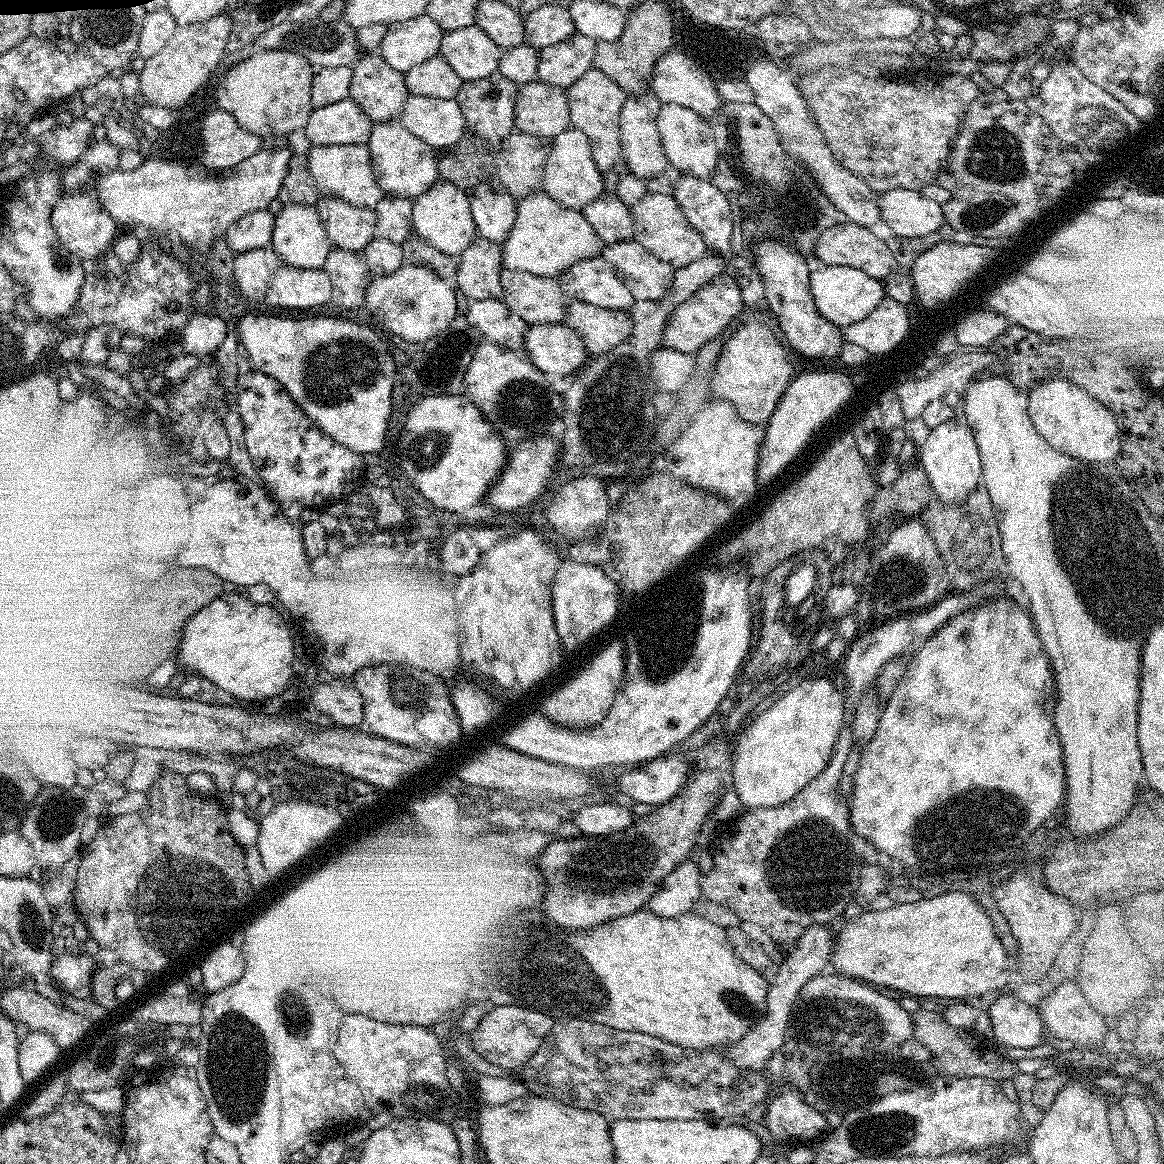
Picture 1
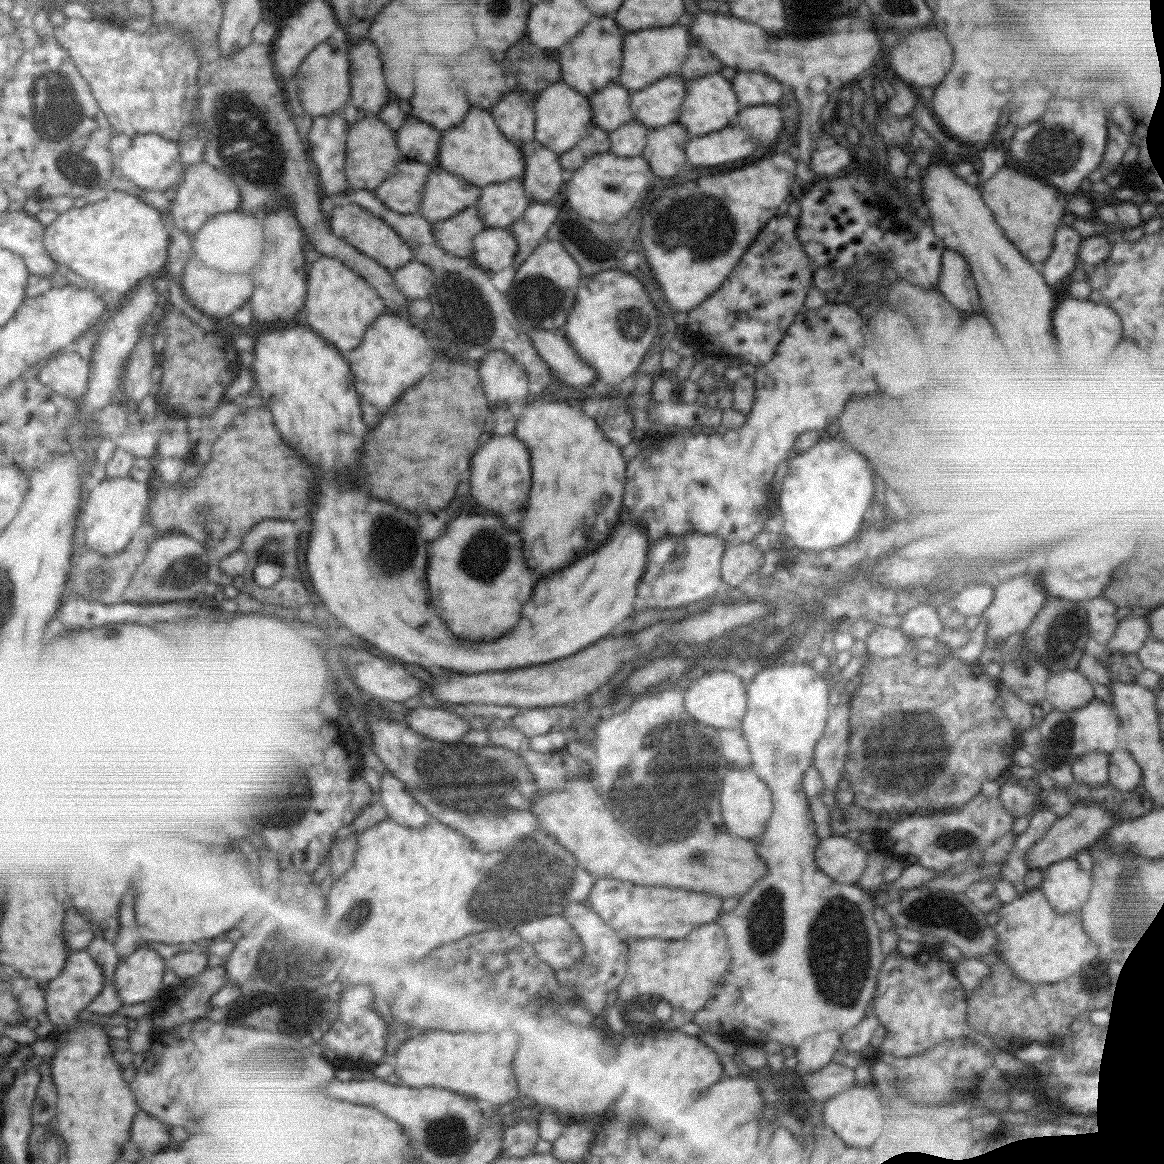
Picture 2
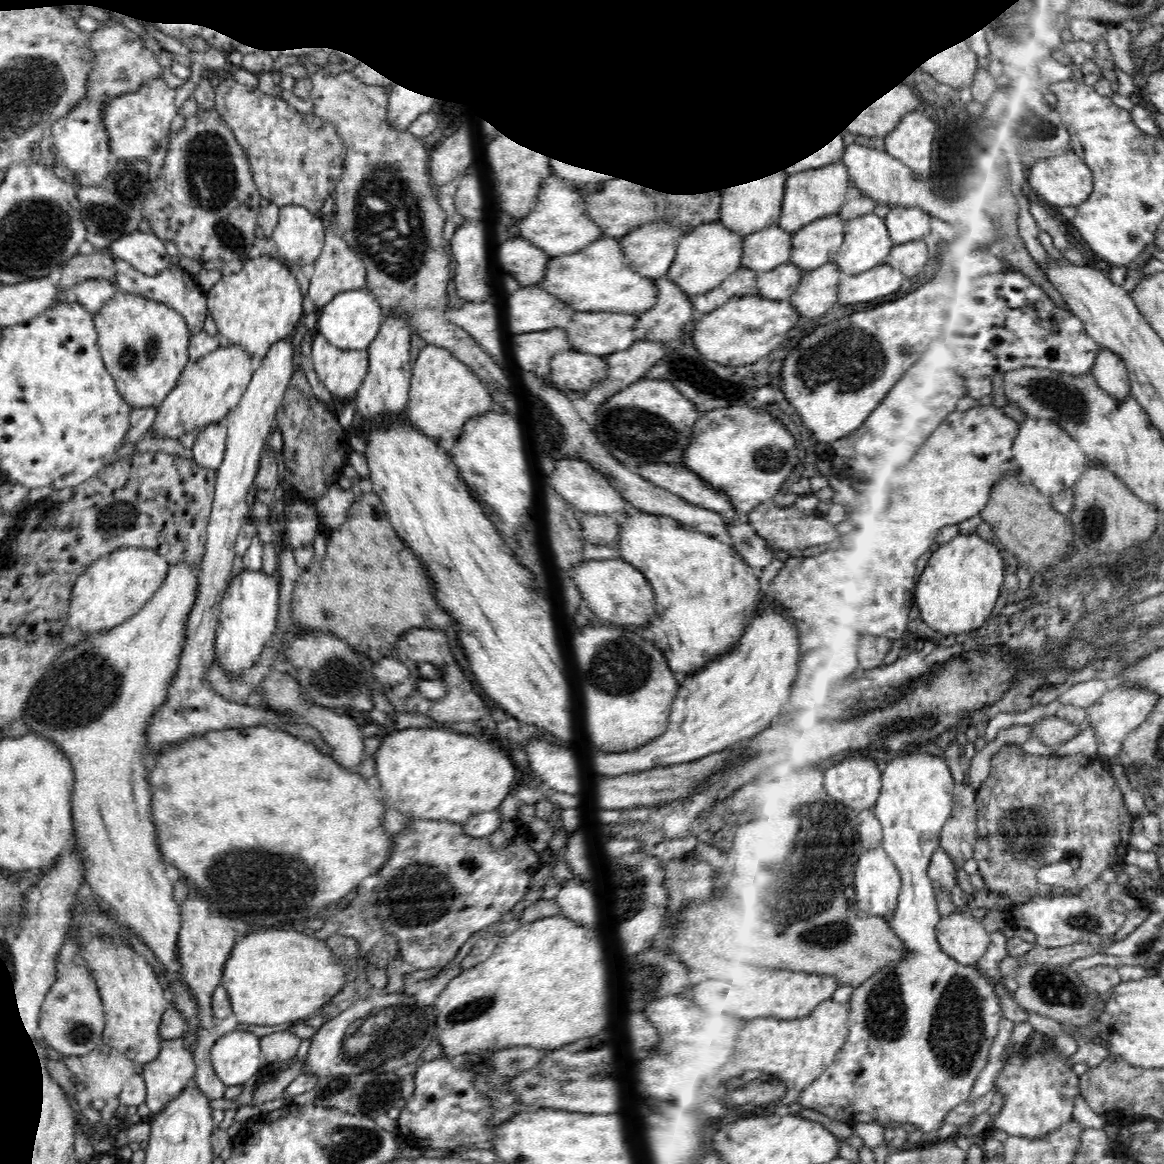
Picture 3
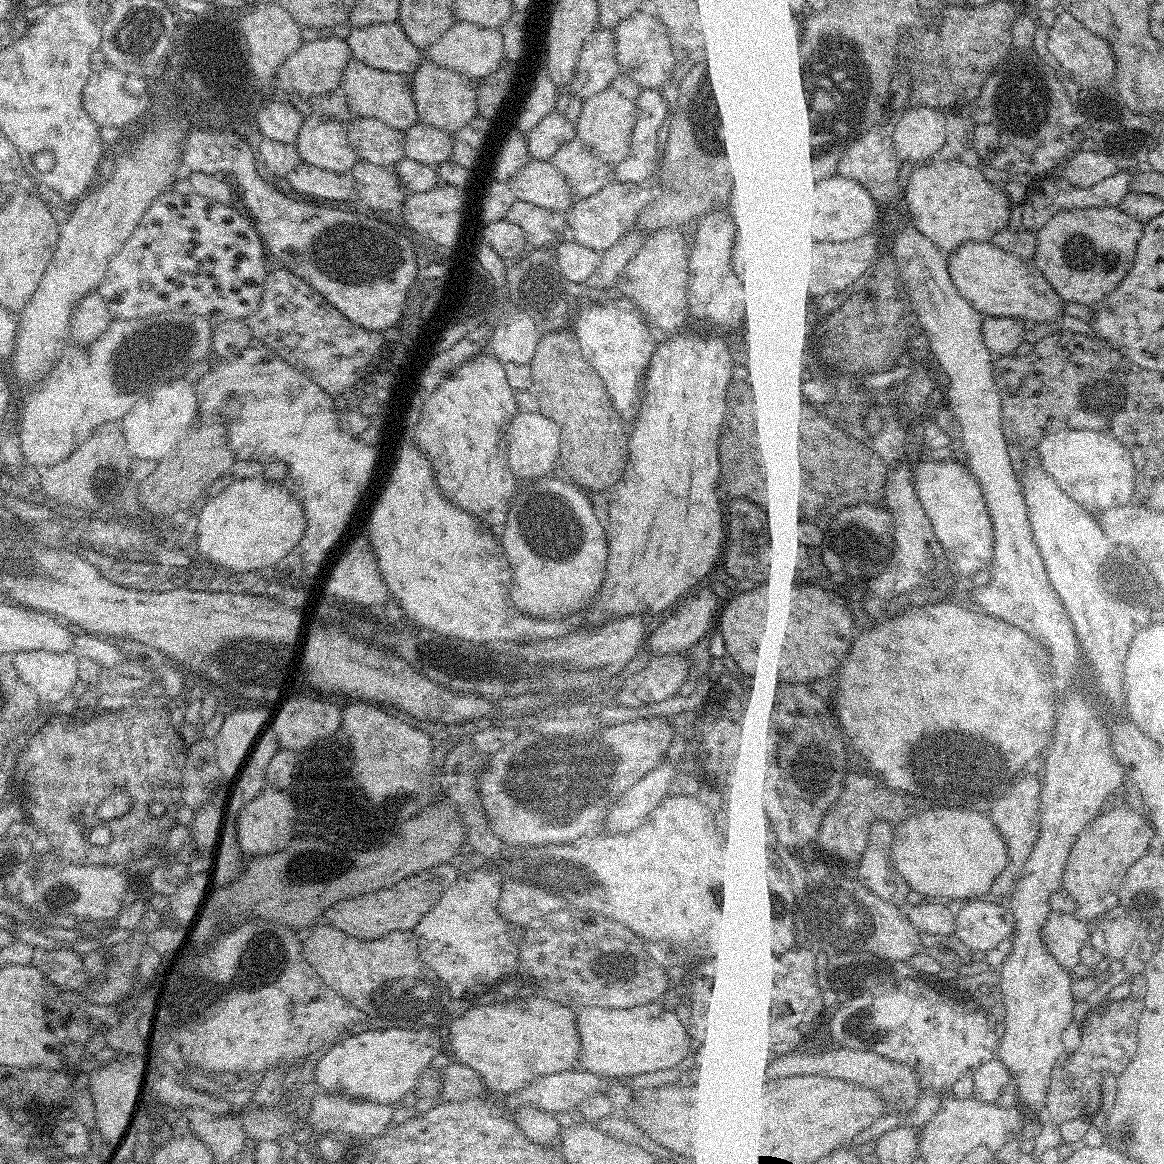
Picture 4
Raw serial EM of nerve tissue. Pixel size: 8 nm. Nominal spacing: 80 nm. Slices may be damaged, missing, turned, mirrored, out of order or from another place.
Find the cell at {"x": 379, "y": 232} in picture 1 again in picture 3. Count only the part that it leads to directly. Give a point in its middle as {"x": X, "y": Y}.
{"x": 769, "y": 249}

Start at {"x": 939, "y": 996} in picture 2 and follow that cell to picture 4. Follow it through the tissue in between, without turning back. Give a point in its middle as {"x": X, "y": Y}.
{"x": 125, "y": 1104}

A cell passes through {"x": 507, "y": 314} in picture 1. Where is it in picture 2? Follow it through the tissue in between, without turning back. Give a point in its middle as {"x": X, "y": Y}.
{"x": 530, "y": 230}

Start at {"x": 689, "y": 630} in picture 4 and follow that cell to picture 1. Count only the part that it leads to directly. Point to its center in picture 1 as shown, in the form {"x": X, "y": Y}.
{"x": 661, "y": 779}

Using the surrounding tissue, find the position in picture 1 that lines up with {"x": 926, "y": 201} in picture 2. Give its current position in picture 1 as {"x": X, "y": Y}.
{"x": 118, "y": 390}

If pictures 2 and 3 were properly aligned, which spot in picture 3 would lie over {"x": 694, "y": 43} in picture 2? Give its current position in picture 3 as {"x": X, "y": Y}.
{"x": 856, "y": 182}

